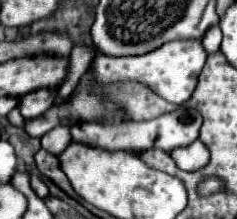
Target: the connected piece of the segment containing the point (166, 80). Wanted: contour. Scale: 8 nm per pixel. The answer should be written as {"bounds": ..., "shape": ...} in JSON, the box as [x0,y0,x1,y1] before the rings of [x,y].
{"bounds":[90,41,208,103],"shape":[[[170,41],[170,45],[162,45],[162,49],[142,57],[108,57],[100,53],[92,61],[90,71],[102,87],[118,81],[138,81],[170,103],[186,103],[198,85],[198,75],[206,63],[206,57],[208,55],[200,41]]]}

